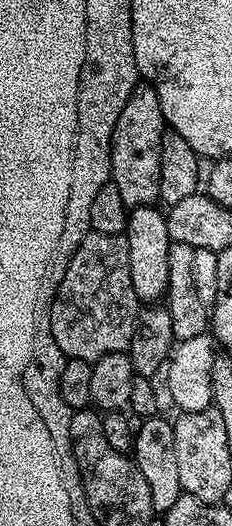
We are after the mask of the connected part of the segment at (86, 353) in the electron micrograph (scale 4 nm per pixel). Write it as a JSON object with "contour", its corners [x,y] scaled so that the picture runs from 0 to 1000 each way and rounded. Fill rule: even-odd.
{"contour":[[[397,437],[289,492],[293,508],[241,544],[241,561],[224,567],[224,584],[207,589],[198,618],[233,639],[250,662],[267,662],[280,683],[332,681],[401,690],[474,669],[547,667],[578,639],[586,601],[612,587],[612,576],[586,565],[578,540],[560,540],[560,487],[552,456],[534,445],[444,445]]]}

